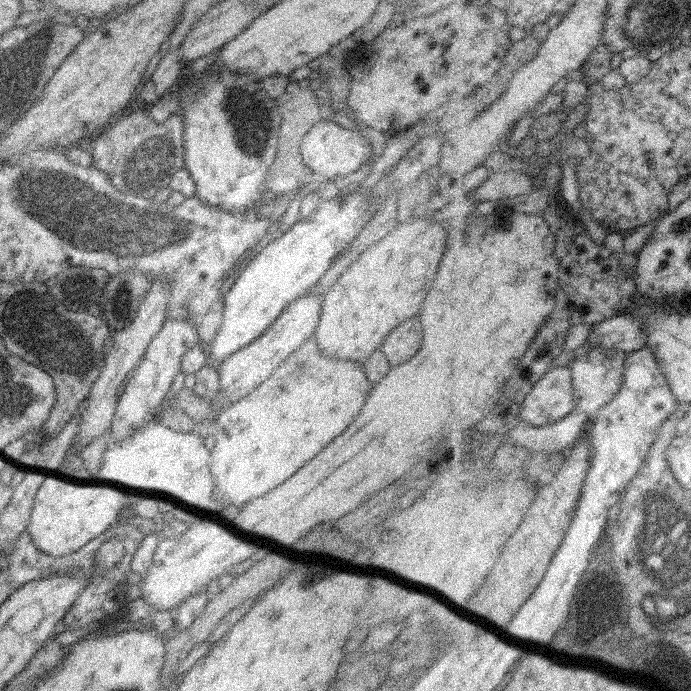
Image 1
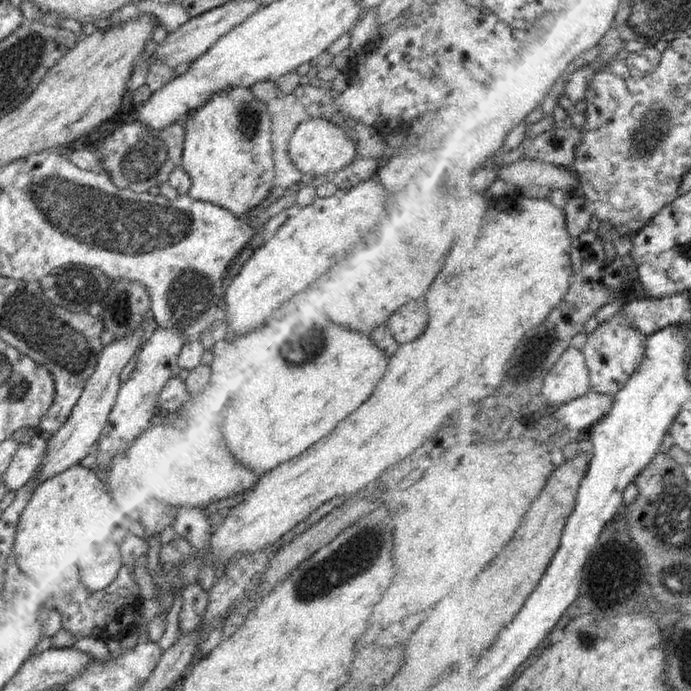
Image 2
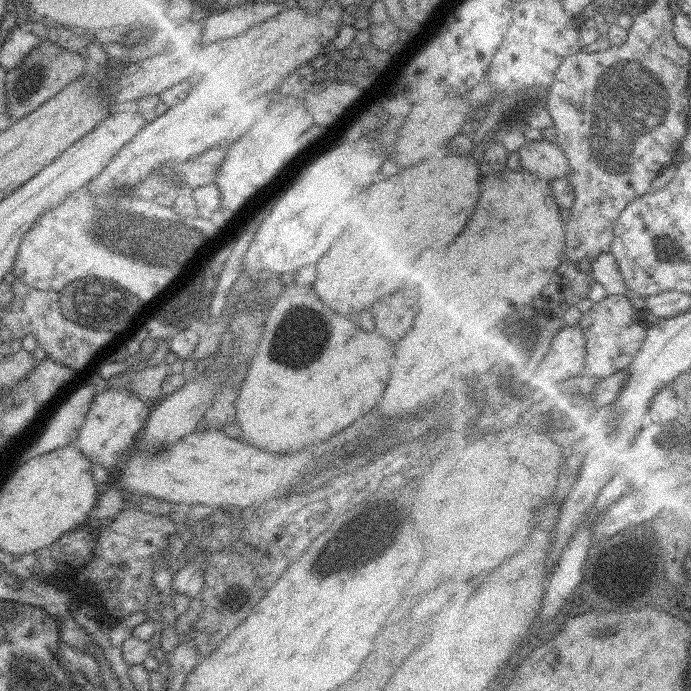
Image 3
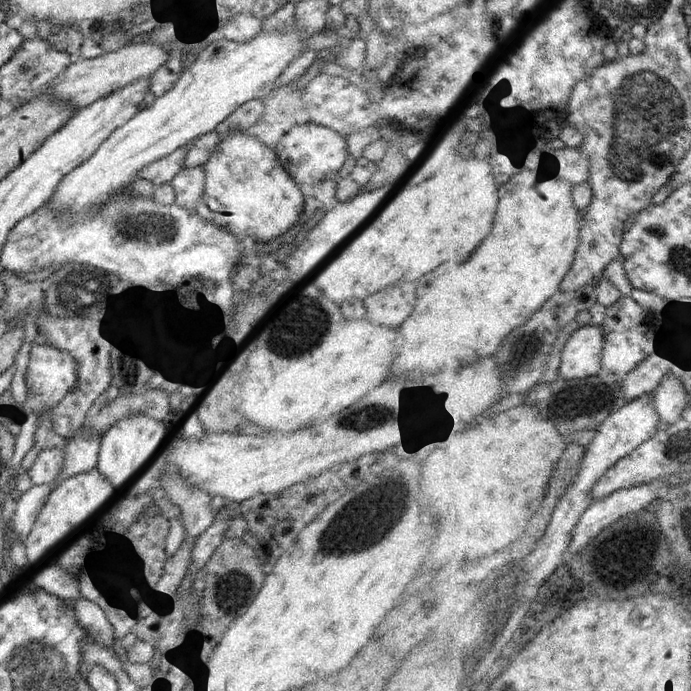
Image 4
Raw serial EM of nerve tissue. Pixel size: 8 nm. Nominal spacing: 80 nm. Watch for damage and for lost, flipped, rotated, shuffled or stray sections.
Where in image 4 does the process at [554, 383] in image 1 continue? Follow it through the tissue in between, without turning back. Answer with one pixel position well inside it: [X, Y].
[583, 357]

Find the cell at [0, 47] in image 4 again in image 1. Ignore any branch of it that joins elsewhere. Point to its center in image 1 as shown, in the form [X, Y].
[3, 19]

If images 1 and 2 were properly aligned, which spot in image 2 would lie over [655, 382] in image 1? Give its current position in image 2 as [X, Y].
[663, 370]

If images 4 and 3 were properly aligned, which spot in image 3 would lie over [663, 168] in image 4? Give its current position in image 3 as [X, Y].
[654, 160]

